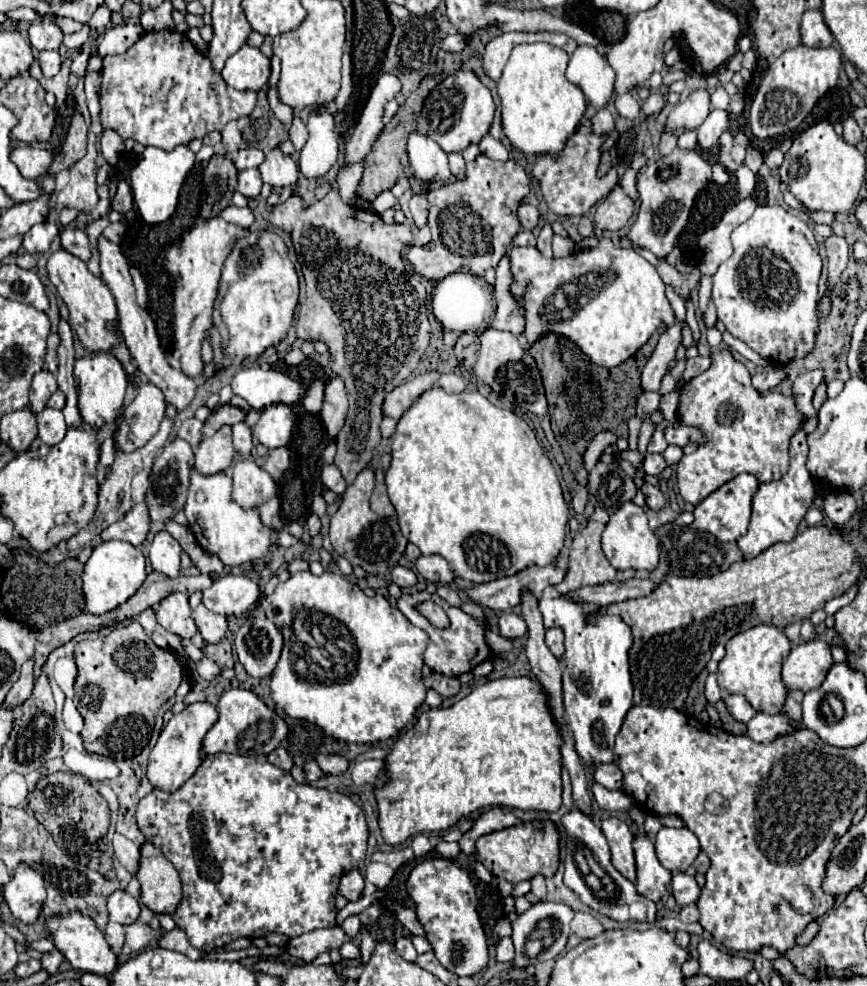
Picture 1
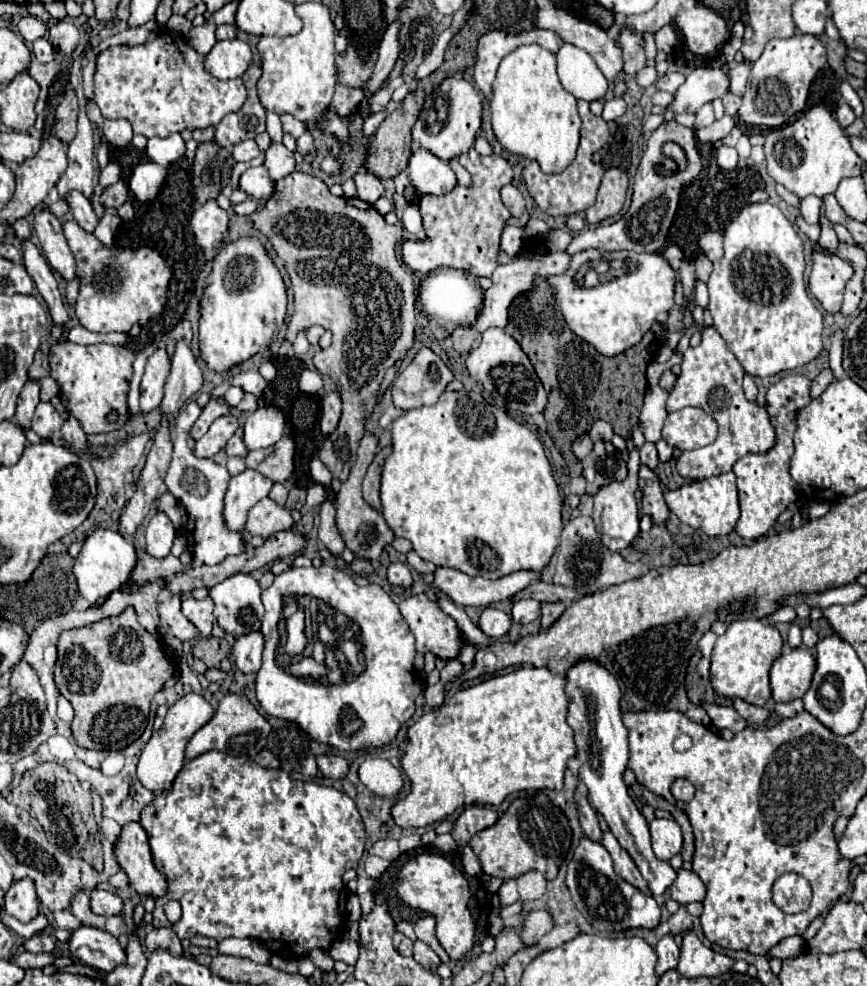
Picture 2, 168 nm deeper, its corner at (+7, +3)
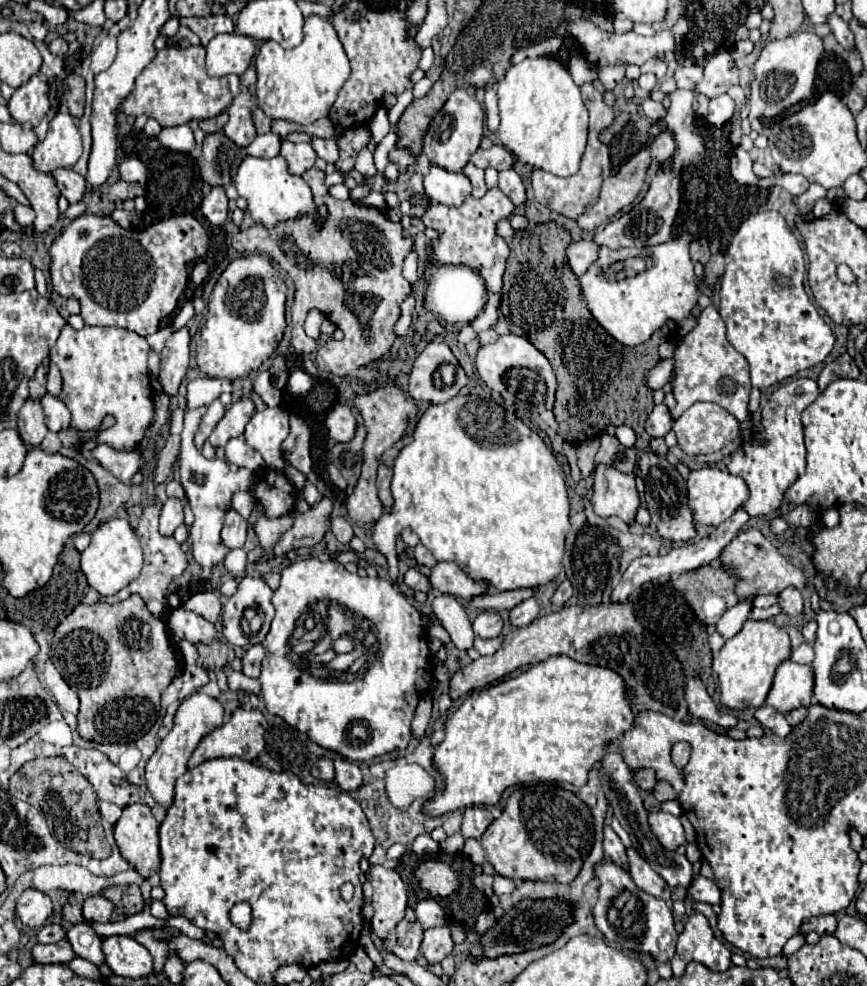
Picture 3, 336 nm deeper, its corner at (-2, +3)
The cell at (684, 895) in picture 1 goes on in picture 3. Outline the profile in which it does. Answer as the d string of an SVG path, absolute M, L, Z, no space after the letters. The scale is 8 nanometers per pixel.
M700 858L693 864L693 879L688 887L688 895L694 899L694 901L702 901L702 903L710 903L710 905L716 905L720 903L720 889L714 881L706 879L700 873L700 867L704 862L703 858Z

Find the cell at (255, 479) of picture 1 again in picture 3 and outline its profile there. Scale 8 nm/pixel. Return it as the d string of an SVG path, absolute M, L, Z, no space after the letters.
M230 509L226 513L226 521L224 521L224 529L222 529L224 545L230 549L244 547L246 533L248 533L248 521L236 509Z

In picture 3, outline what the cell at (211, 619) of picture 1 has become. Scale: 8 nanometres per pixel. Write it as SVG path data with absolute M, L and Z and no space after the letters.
M202 591L202 593L192 595L192 597L184 603L184 609L202 615L202 617L204 617L206 621L210 621L210 623L216 623L218 617L220 617L222 603L220 603L220 599L218 599L216 593L212 593L212 591Z

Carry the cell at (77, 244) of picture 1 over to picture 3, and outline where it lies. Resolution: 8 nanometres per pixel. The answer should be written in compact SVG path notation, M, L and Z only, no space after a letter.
M86 213L82 217L76 217L50 247L52 287L62 297L76 297L80 301L82 305L80 315L86 325L122 327L146 337L150 333L156 333L160 329L160 321L166 319L176 309L178 299L188 283L186 265L196 257L204 257L206 249L208 249L208 235L192 215L170 217L166 221L148 227L148 231L138 233L122 229L110 217Z

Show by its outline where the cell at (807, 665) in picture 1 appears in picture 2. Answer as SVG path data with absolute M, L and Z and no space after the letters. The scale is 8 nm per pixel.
M789 649L771 667L771 699L775 703L789 703L803 697L813 679L813 671L815 663L809 649Z

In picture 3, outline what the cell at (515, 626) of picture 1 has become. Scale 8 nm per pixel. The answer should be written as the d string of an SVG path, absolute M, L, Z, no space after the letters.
M482 611L474 619L472 627L474 627L476 635L480 635L484 639L492 639L492 637L498 637L504 631L506 619L498 611Z

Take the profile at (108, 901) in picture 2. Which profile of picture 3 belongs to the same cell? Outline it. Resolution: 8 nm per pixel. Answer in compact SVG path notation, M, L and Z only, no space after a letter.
M92 895L84 901L84 919L96 923L108 923L114 911L114 903L104 895Z

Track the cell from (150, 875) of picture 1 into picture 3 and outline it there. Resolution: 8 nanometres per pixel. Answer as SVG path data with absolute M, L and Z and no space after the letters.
M128 805L114 825L114 837L122 857L144 877L152 877L160 867L158 821L146 805Z

